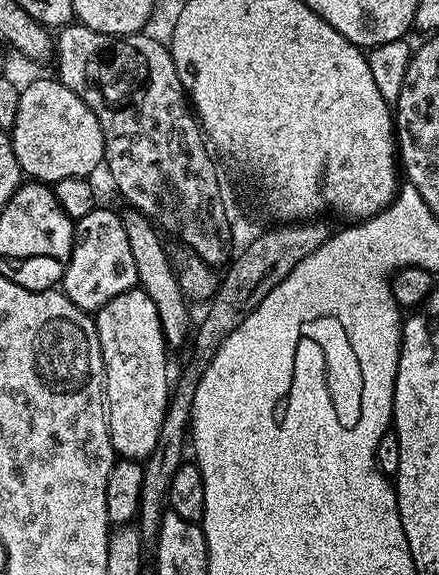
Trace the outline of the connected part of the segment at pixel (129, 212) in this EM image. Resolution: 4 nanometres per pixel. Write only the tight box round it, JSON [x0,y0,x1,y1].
[121,208,192,348]

